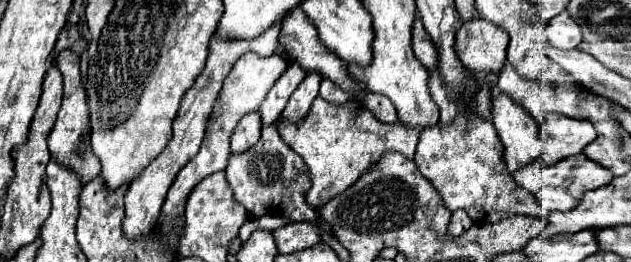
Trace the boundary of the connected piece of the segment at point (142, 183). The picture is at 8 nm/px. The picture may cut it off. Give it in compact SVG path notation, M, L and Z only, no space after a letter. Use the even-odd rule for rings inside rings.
M276 21L266 33L262 33L258 39L240 39L240 41L222 41L216 35L210 41L210 53L206 59L206 67L204 71L198 75L198 79L194 81L194 85L186 91L178 115L172 123L172 137L168 141L168 145L158 153L158 157L140 173L138 179L134 179L132 187L126 191L124 201L126 201L126 217L124 217L124 237L126 239L138 239L138 237L146 237L150 235L150 231L156 225L156 219L160 215L160 209L164 205L166 193L172 187L178 171L198 153L198 147L204 139L206 133L206 119L210 115L210 109L214 105L214 97L220 93L222 83L226 79L226 75L232 71L234 63L246 53L246 51L254 51L262 57L272 55L272 53L280 53L282 57L286 55L282 51L282 47L278 45L278 31L280 29L280 21Z

